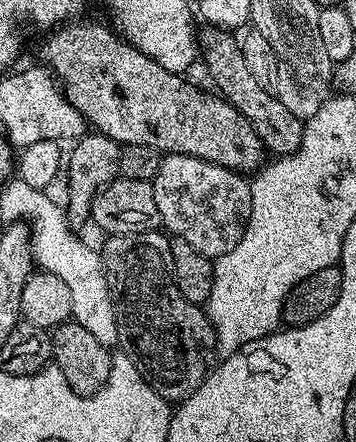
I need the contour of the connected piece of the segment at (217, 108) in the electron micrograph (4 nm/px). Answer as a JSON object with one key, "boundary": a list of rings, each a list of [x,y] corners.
{"boundary":[[[71,20],[66,24],[60,25],[58,28],[52,29],[46,35],[47,38],[43,42],[43,59],[42,65],[50,70],[55,75],[60,87],[61,93],[66,98],[69,104],[73,104],[73,108],[77,108],[77,112],[81,112],[84,119],[98,133],[109,136],[114,142],[120,143],[123,146],[129,144],[149,144],[149,148],[162,152],[164,155],[169,154],[188,154],[191,158],[204,158],[206,162],[216,162],[219,166],[225,166],[229,170],[236,172],[248,172],[247,170],[254,171],[256,168],[262,167],[265,162],[265,147],[262,140],[259,138],[251,122],[241,112],[227,102],[226,98],[220,96],[218,93],[211,92],[211,94],[202,94],[195,86],[190,86],[186,82],[184,75],[174,74],[171,71],[166,71],[157,64],[157,60],[150,59],[149,56],[142,54],[137,47],[132,46],[128,41],[124,40],[114,29],[110,30],[107,26],[102,26],[99,22],[79,22],[83,20]]]}

